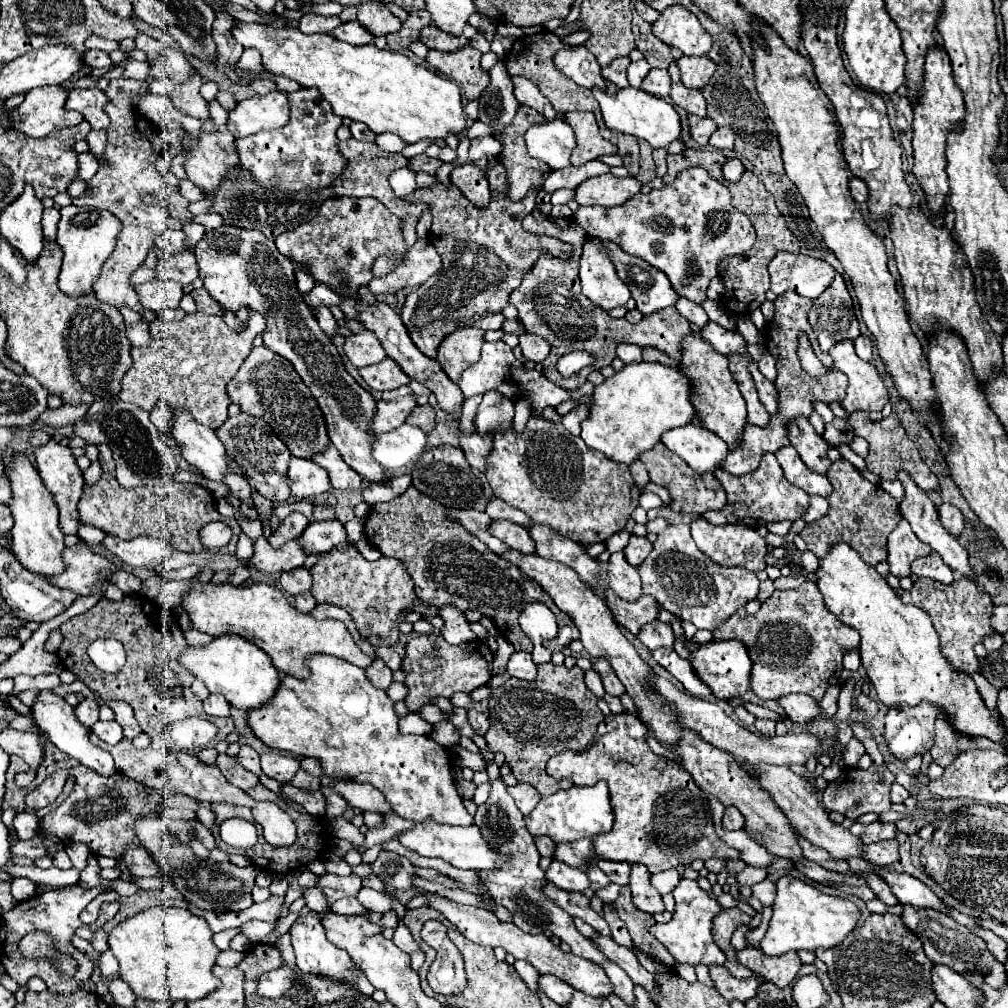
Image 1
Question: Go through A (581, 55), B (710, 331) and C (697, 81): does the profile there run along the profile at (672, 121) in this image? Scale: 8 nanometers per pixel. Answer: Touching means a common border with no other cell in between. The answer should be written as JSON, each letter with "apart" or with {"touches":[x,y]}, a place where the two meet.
{"A":{"touches":[598,87]},"B":"apart","C":"apart"}

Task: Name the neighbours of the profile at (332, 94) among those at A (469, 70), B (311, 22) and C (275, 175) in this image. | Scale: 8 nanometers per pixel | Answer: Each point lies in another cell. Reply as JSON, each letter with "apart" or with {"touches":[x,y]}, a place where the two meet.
{"A":{"touches":[453,80]},"B":{"touches":[312,33]},"C":{"touches":[324,99]}}

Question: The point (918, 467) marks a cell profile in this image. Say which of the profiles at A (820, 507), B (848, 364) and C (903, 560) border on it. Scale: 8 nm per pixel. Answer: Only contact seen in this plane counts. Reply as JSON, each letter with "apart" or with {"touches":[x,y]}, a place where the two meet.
{"A":"apart","B":{"touches":[859,410]},"C":"apart"}

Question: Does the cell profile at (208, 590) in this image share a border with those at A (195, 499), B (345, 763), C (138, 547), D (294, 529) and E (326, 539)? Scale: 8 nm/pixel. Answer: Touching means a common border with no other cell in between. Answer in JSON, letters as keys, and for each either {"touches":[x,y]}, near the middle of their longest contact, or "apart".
{"A":"apart","B":{"touches":[325,654]},"C":"apart","D":"apart","E":"apart"}

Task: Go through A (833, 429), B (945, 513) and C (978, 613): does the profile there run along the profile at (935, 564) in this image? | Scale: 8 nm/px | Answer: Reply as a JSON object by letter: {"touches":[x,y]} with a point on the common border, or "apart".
{"A":"apart","B":"apart","C":{"touches":[937,581]}}

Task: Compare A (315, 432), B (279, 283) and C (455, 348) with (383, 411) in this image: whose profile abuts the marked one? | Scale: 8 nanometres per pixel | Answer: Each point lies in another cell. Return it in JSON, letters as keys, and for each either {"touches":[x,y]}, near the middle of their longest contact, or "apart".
{"A":"apart","B":{"touches":[371,419]},"C":"apart"}

